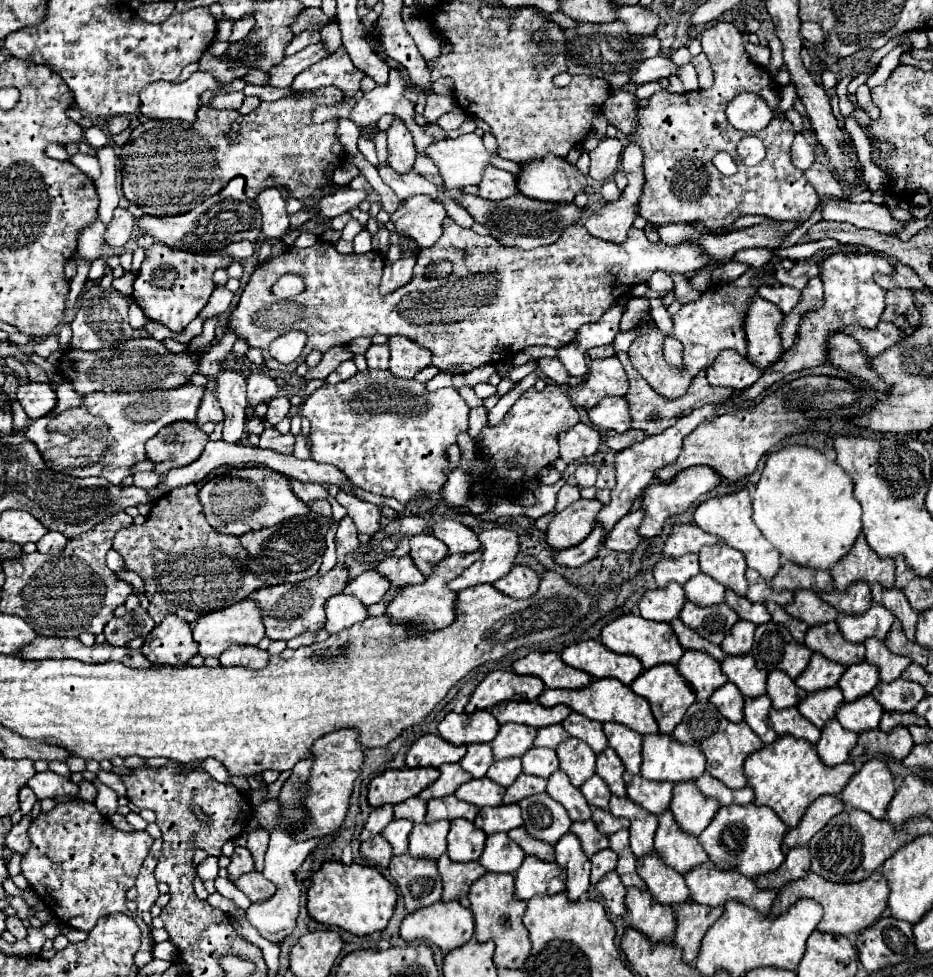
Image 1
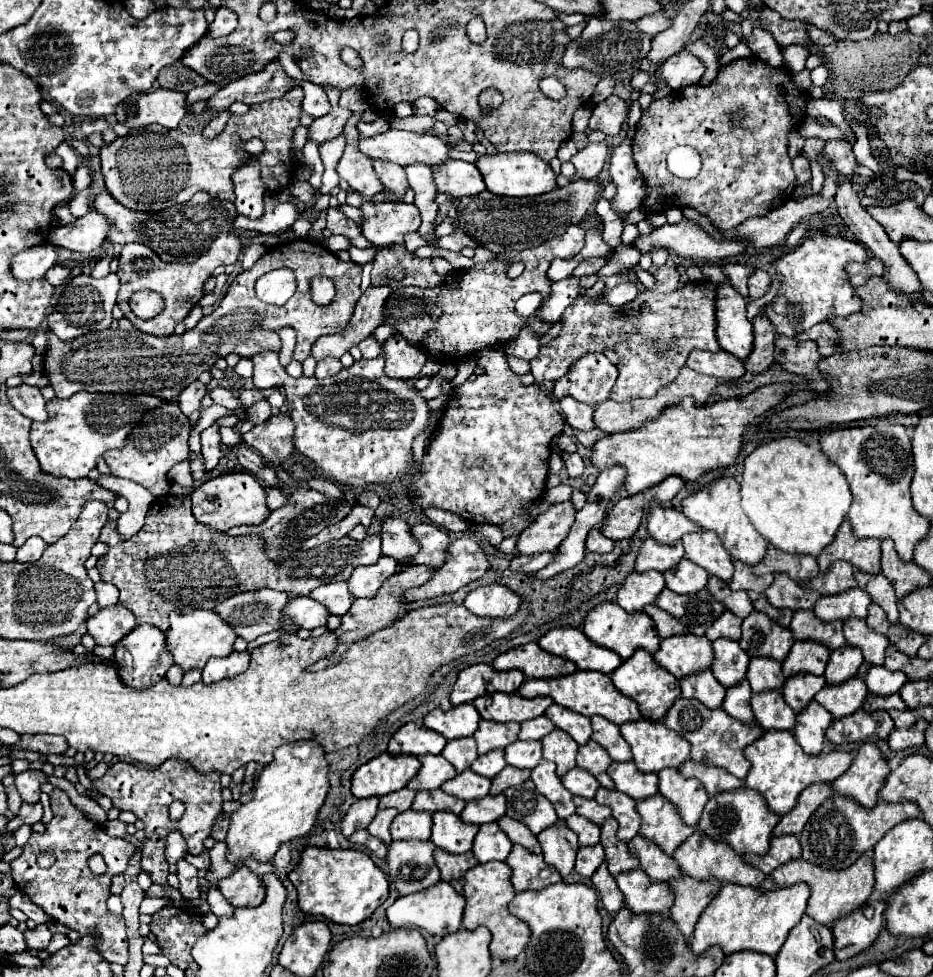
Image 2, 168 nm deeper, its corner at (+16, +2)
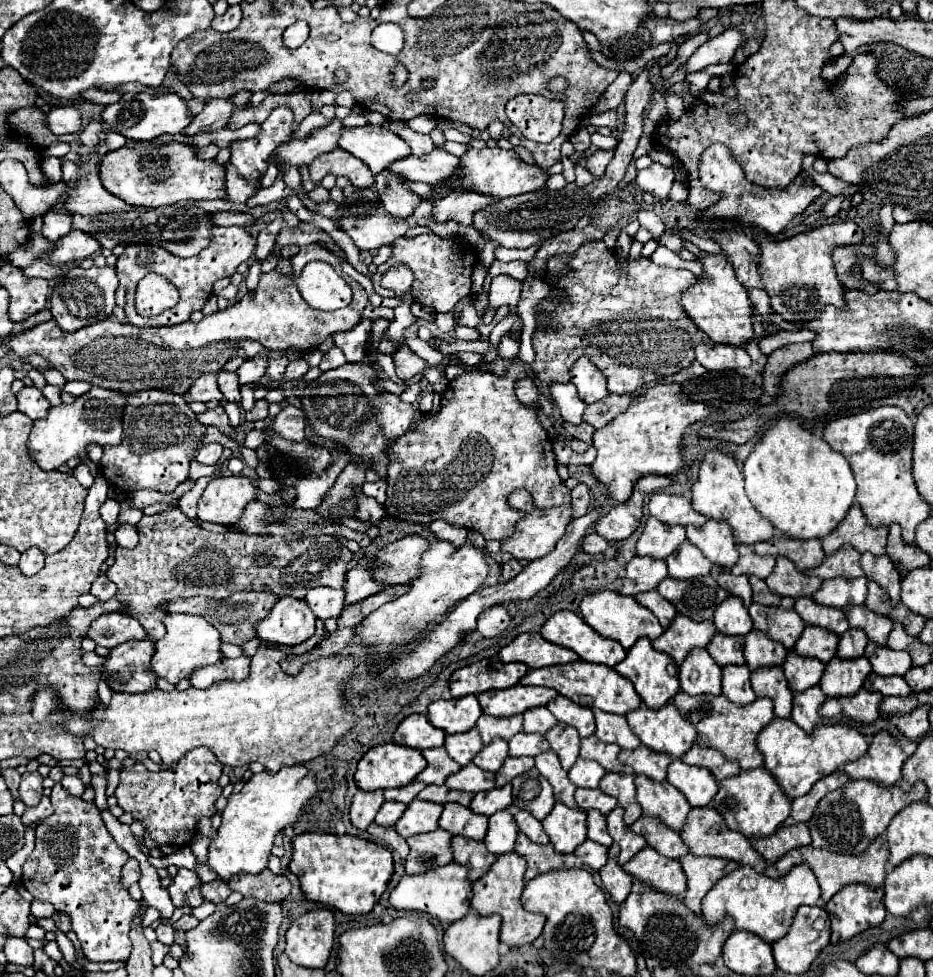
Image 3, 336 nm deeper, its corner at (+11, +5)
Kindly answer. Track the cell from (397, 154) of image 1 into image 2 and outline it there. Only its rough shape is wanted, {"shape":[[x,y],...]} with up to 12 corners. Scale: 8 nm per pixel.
{"shape":[[374,162],[374,170],[392,196],[402,200],[408,190],[404,168],[392,162]]}

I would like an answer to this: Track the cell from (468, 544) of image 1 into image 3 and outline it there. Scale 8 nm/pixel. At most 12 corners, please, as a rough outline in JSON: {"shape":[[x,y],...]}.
{"shape":[[417,533],[377,553],[373,577],[385,585],[409,583],[429,539]]}

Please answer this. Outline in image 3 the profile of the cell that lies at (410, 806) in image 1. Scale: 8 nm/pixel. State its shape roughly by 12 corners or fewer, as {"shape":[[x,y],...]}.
{"shape":[[425,783],[387,789],[387,801],[411,803]]}

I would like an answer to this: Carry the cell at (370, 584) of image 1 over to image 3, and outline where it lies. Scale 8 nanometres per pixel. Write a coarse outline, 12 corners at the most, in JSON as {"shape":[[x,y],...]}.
{"shape":[[315,587],[305,601],[317,619],[347,607],[345,591]]}

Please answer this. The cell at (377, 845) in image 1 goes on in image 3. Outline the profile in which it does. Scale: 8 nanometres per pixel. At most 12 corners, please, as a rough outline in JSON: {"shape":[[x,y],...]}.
{"shape":[[369,825],[367,833],[401,859],[407,857],[409,845],[393,827]]}

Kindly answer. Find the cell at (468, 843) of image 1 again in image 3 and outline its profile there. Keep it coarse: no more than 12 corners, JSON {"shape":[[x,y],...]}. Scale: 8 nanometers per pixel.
{"shape":[[447,803],[439,827],[451,835],[483,841],[487,817]]}

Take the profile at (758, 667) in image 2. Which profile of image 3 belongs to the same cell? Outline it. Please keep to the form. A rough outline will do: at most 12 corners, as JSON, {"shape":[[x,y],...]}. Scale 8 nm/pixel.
{"shape":[[761,631],[745,635],[745,659],[751,671],[781,667],[787,649]]}

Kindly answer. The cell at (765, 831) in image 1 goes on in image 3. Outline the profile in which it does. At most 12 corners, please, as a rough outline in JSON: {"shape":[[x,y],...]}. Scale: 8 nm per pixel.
{"shape":[[763,767],[721,781],[709,805],[747,839],[789,817]]}

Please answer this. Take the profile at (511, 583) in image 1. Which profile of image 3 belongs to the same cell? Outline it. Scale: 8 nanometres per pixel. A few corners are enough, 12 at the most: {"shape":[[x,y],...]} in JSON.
{"shape":[[489,607],[477,617],[483,637],[497,637],[509,625],[507,607]]}

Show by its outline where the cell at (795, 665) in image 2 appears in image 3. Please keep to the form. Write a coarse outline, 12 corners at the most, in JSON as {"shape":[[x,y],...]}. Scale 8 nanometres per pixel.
{"shape":[[805,627],[793,653],[827,665],[839,637],[821,627]]}

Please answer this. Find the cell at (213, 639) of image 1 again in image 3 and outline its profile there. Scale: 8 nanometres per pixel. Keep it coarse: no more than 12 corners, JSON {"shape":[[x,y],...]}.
{"shape":[[169,613],[151,667],[177,685],[221,659],[207,619]]}

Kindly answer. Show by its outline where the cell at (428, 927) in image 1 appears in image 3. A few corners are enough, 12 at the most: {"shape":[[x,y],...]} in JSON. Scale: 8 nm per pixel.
{"shape":[[449,863],[405,875],[391,891],[397,911],[443,923],[471,909],[467,867]]}

